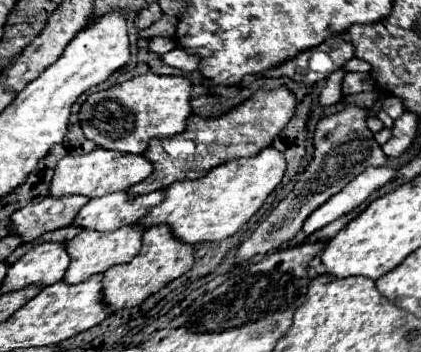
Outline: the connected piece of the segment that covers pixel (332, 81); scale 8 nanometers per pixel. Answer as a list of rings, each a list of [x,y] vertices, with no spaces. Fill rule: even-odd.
[[[338,68],[336,72],[332,72],[326,78],[326,86],[320,92],[320,104],[332,106],[332,104],[336,104],[342,98],[342,80],[340,80],[340,76],[346,76],[344,68]]]

